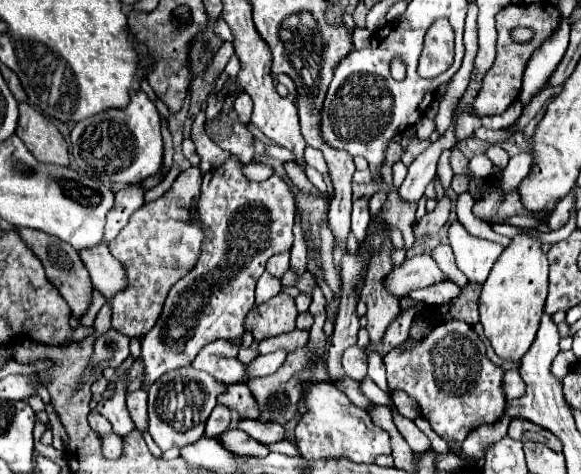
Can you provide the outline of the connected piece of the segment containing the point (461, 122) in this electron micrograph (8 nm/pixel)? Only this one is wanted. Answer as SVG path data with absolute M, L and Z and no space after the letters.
M462 115L458 119L458 125L456 125L456 135L458 139L466 139L474 133L474 129L480 127L480 119L474 117L474 115Z

